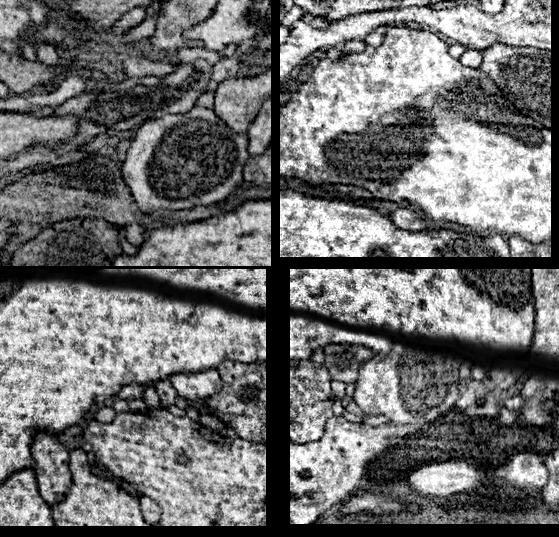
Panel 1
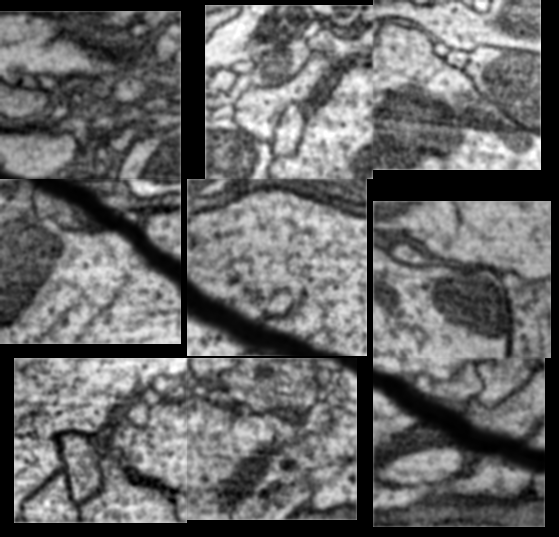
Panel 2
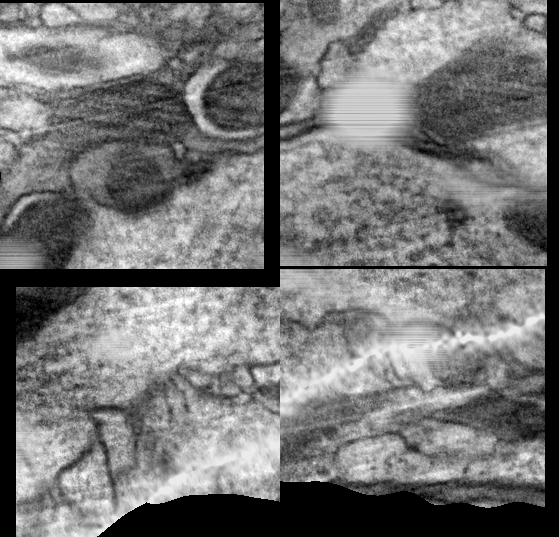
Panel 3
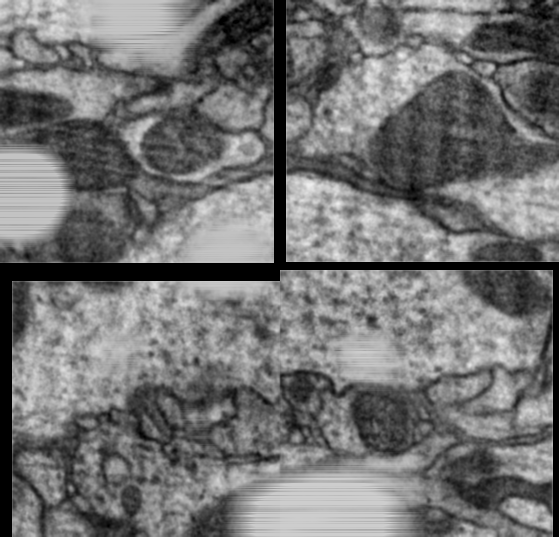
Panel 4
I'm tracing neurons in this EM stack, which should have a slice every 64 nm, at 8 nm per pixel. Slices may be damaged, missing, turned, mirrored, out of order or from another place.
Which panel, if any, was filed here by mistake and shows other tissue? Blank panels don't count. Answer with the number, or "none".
none

